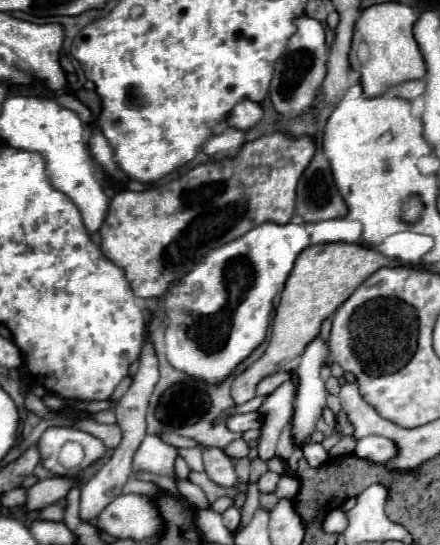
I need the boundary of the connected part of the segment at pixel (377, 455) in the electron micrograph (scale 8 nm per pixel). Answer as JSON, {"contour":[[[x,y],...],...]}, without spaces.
{"contour":[[[363,437],[357,441],[355,455],[373,463],[387,463],[397,453],[395,445],[385,437]]]}

